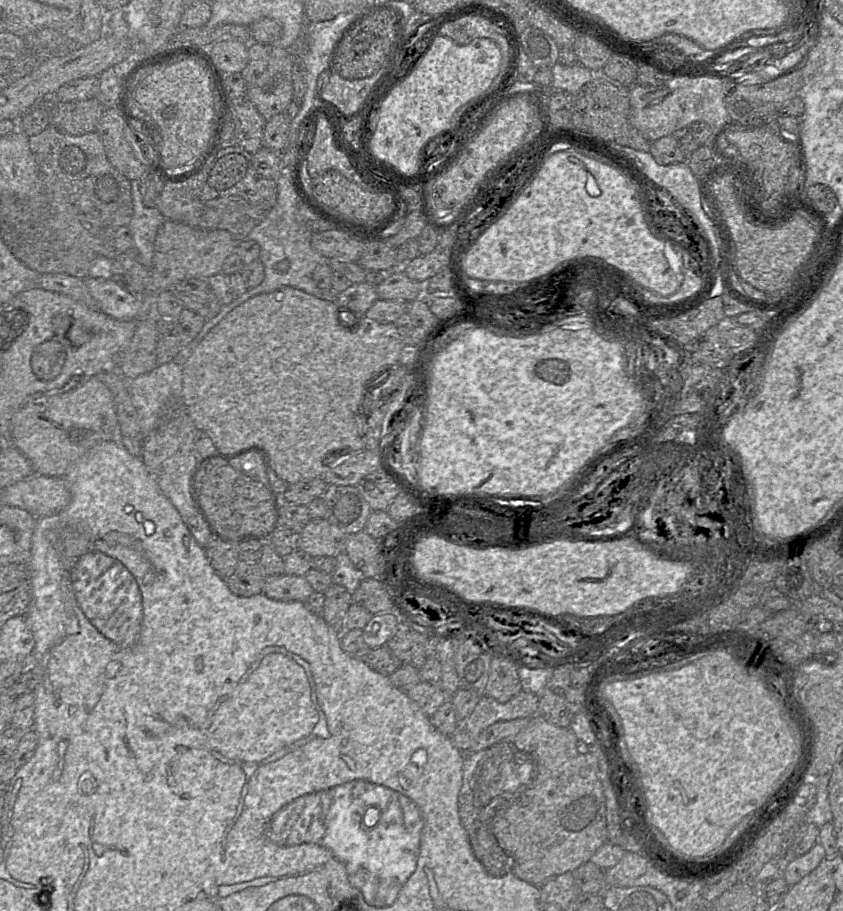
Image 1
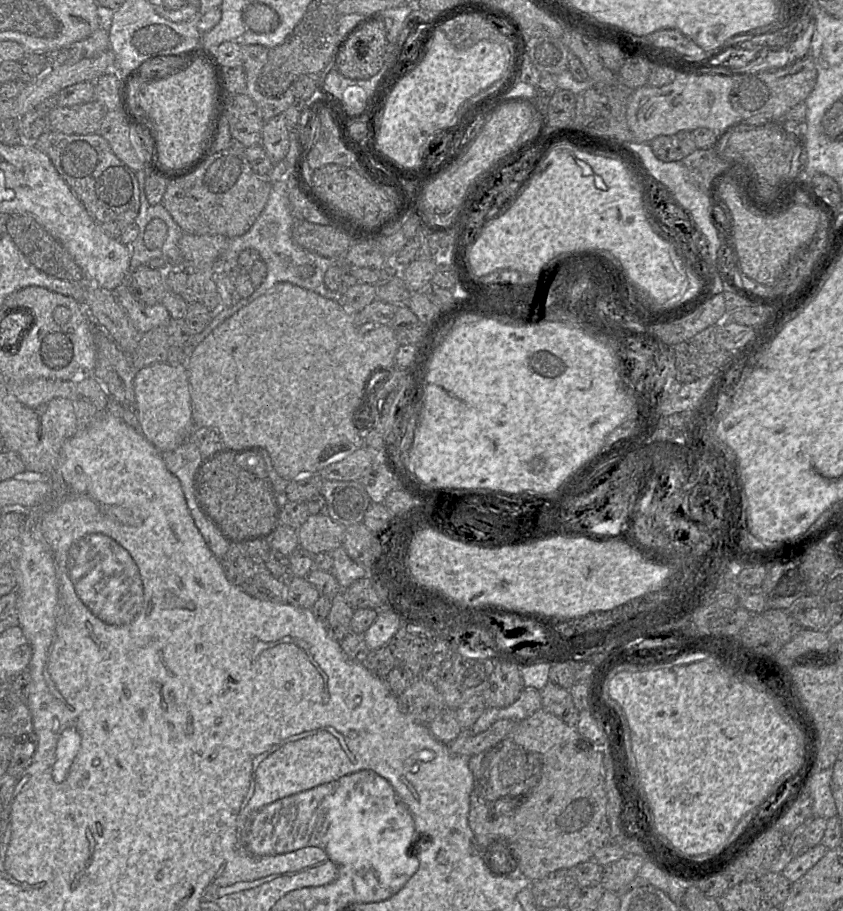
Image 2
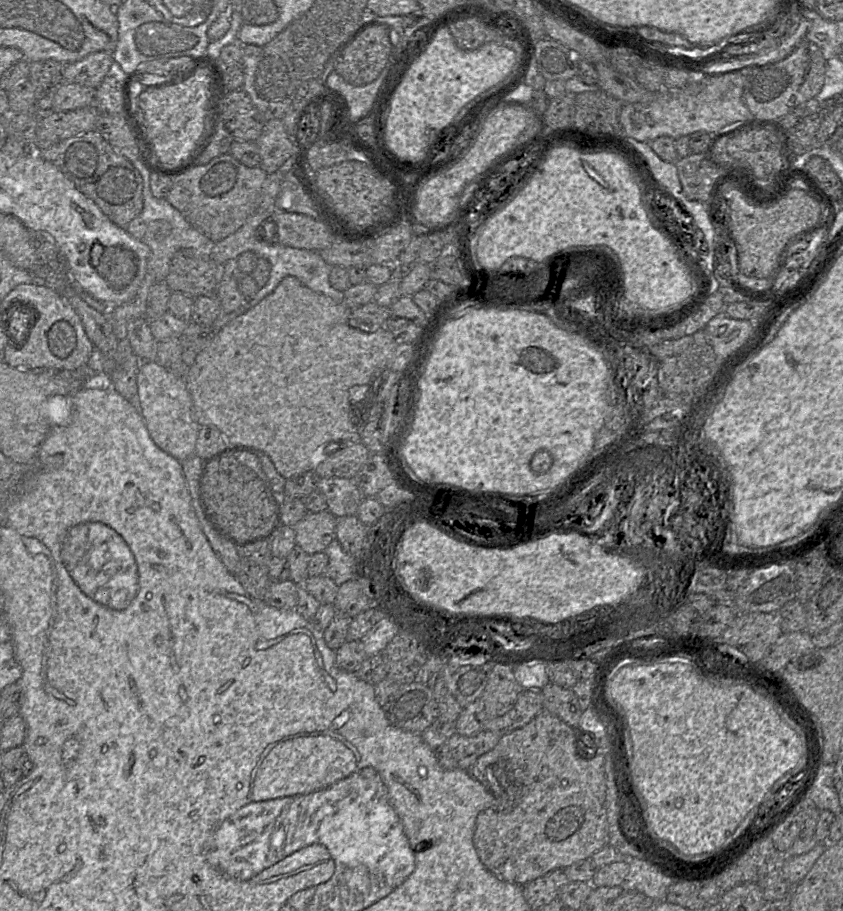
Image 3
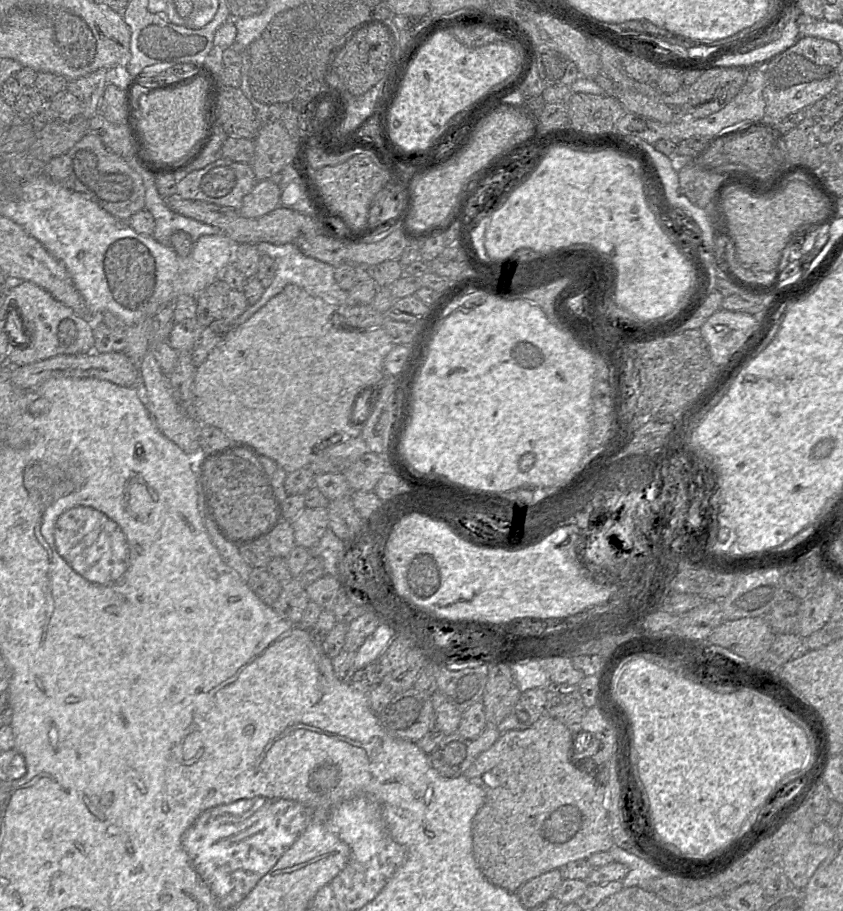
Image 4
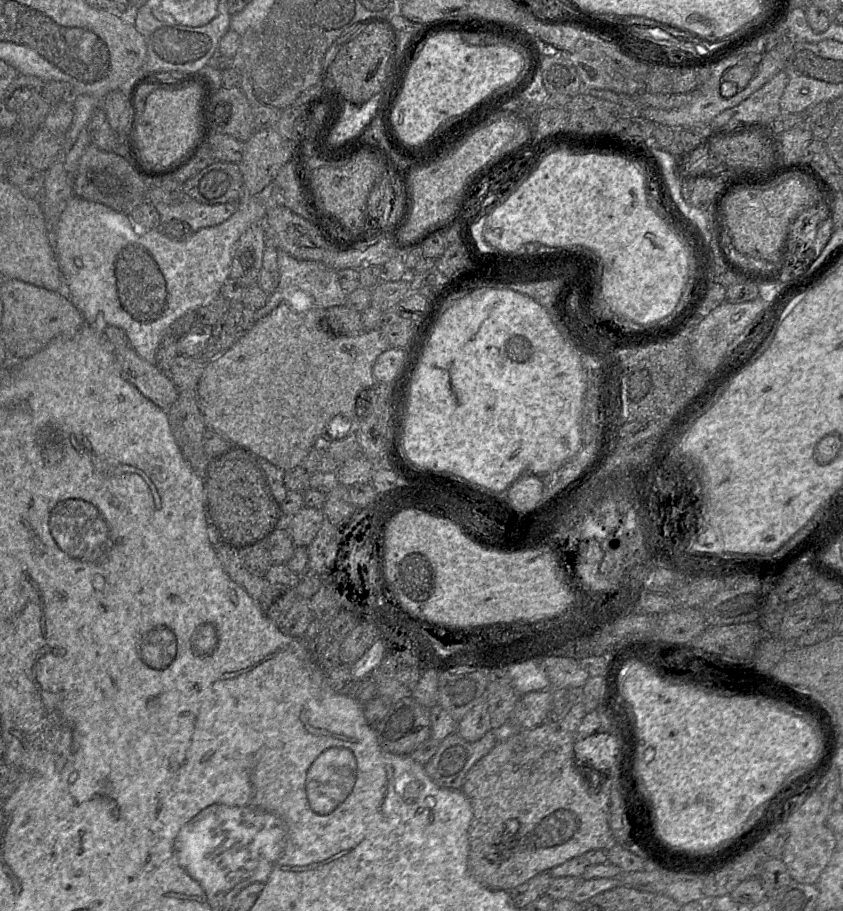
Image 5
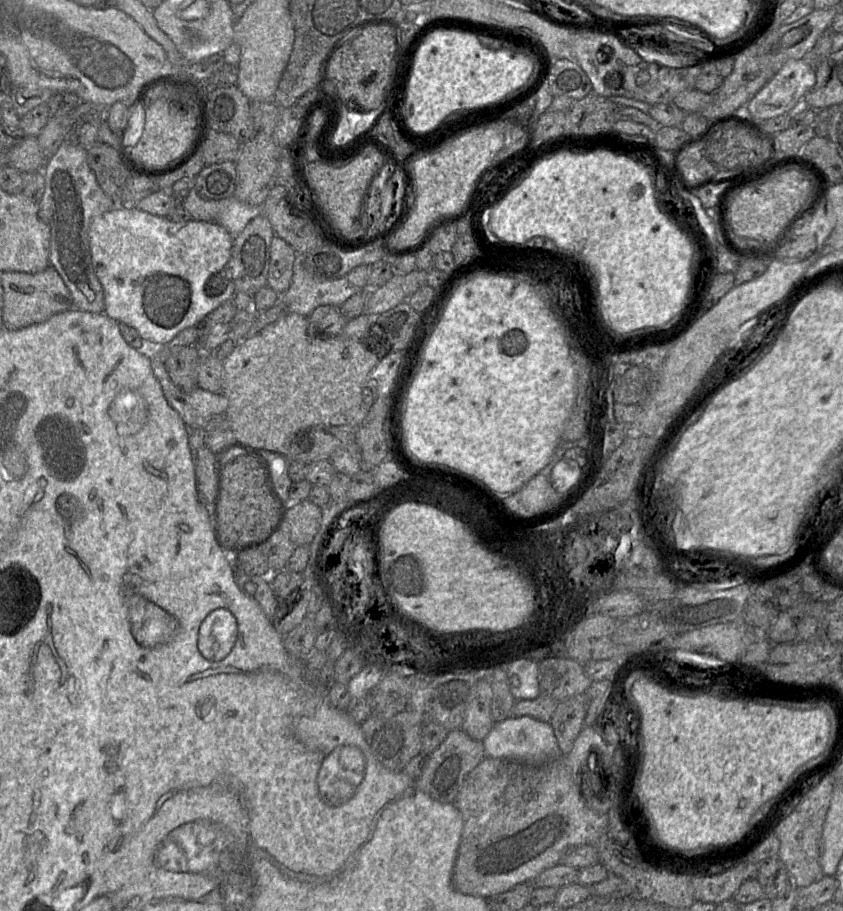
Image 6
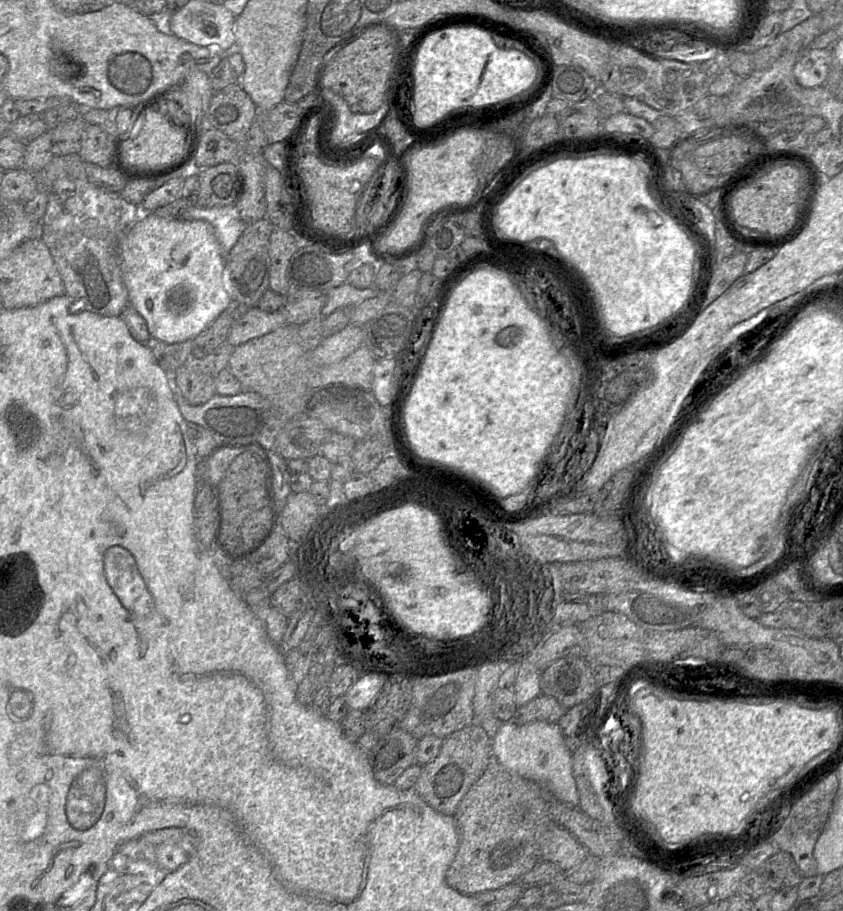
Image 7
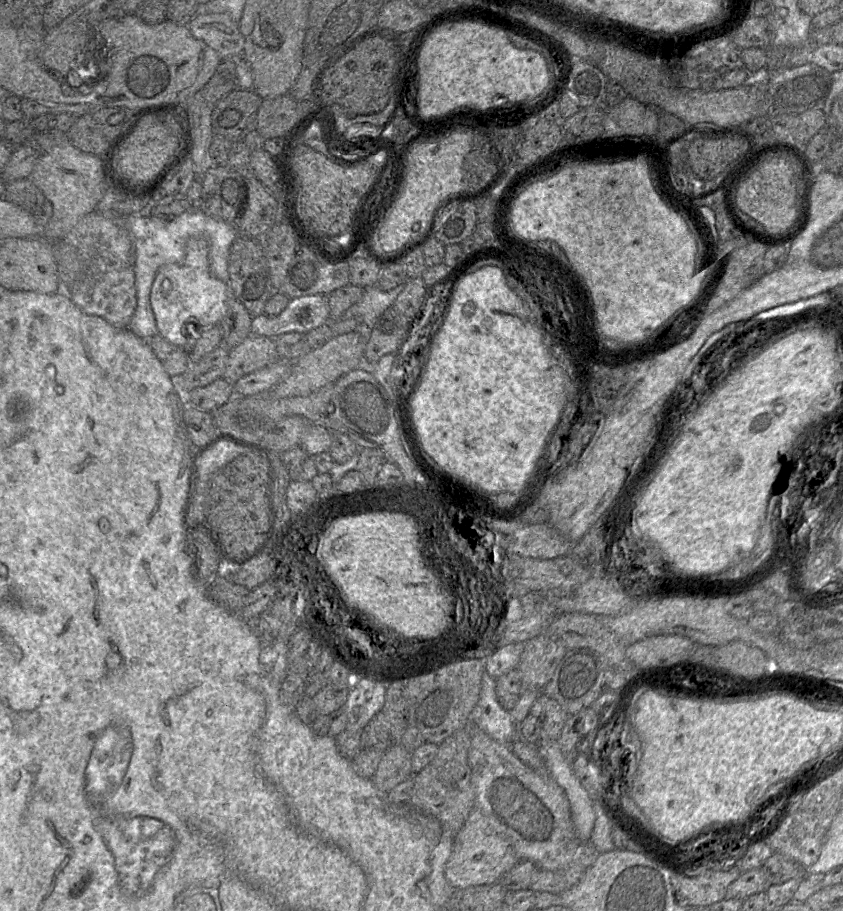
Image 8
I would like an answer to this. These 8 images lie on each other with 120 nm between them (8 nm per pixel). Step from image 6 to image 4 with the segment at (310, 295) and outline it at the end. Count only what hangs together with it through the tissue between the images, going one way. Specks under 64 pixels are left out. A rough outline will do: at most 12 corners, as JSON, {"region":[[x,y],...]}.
{"region":[[258,243],[274,259],[272,283],[238,317],[240,325],[288,284],[331,305],[347,303],[334,266],[295,243]]}

